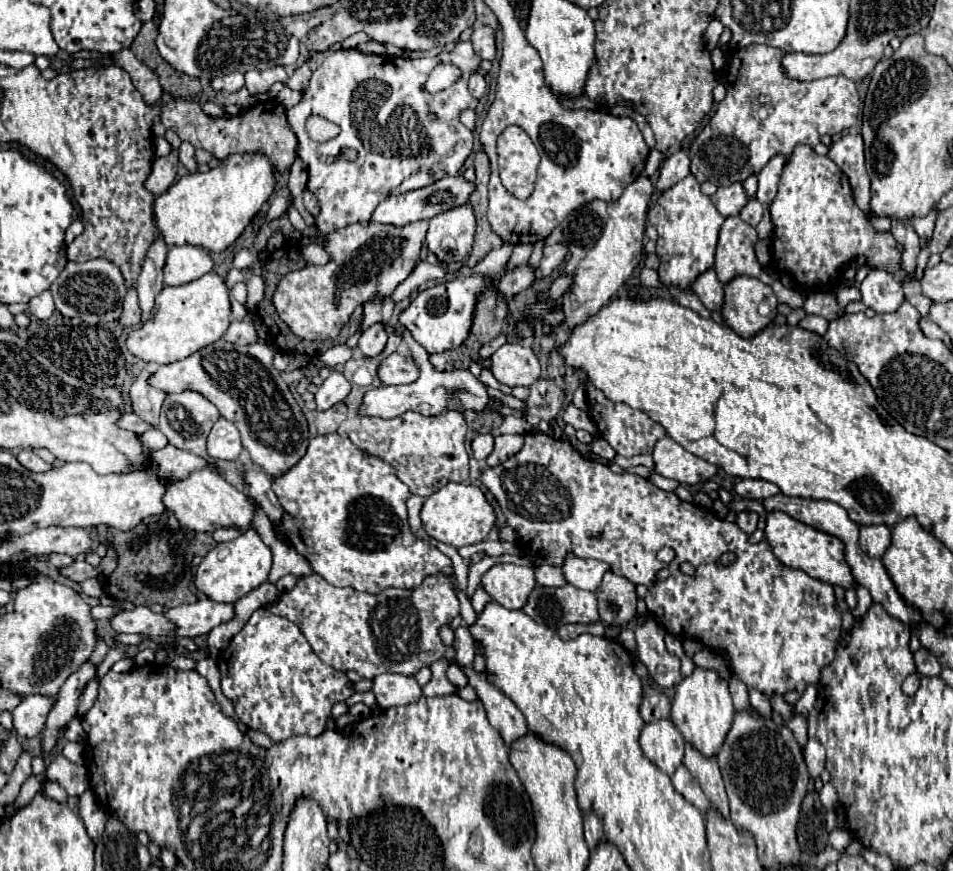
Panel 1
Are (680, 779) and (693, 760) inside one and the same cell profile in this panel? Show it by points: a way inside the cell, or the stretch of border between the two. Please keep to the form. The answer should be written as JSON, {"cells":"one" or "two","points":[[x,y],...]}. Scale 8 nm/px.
{"cells":"two","points":[[683,765],[697,779],[712,807]]}

